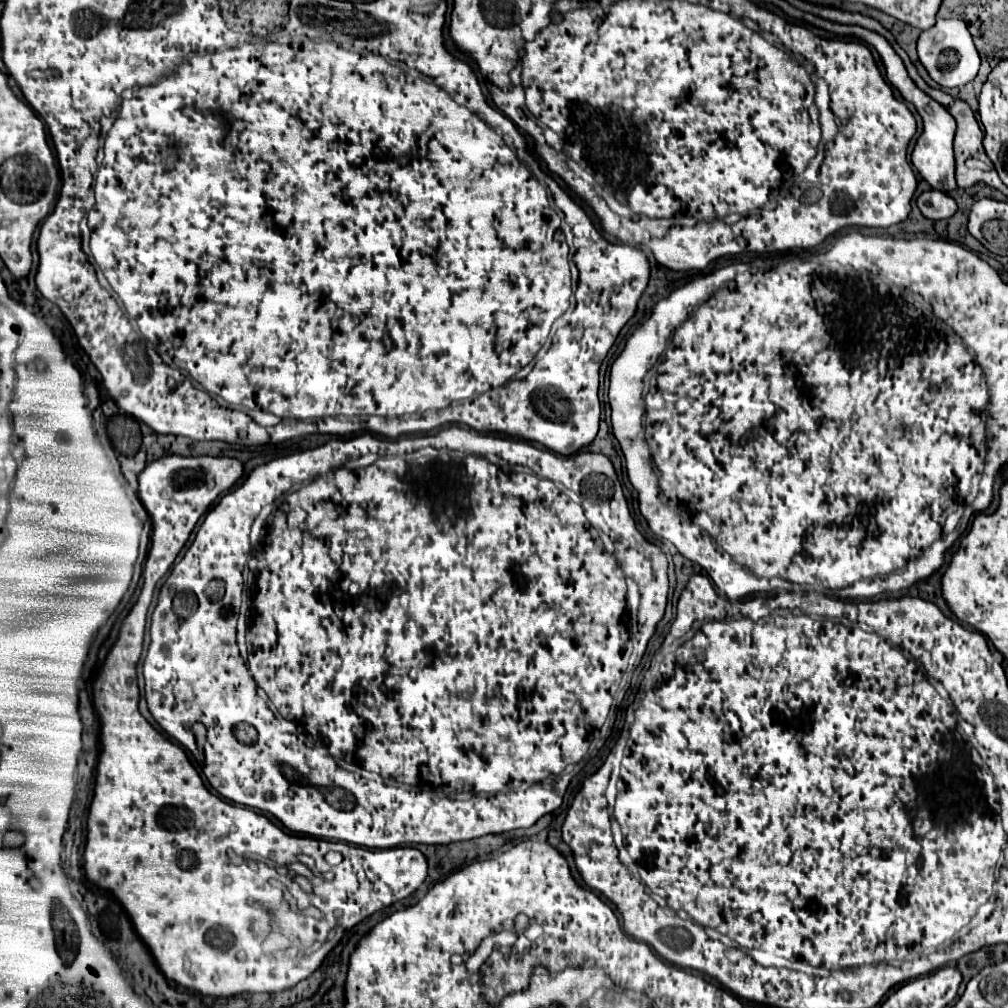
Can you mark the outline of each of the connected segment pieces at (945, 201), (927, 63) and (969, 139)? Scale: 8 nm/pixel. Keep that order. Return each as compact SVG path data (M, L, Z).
M936 189L924 191L924 193L916 199L916 205L918 205L920 213L922 213L926 219L932 219L932 221L950 219L950 217L956 213L956 201L954 201L952 197L948 197L946 193L936 191Z
M936 19L936 25L922 31L918 37L918 57L920 63L926 67L928 75L940 87L962 87L970 83L980 67L980 55L974 47L972 35L960 19Z
M896 43L896 47L894 47L894 51L904 59L904 65L906 65L906 69L908 69L910 79L912 79L928 97L932 97L934 101L938 101L938 103L956 119L958 129L956 129L956 137L954 137L954 157L956 157L956 183L958 183L958 187L962 187L962 189L964 189L964 187L972 187L972 185L978 183L978 181L984 181L986 185L996 187L998 181L1000 181L1000 177L998 177L998 173L996 173L996 169L994 169L994 165L992 165L992 161L990 161L988 155L984 153L984 147L982 147L982 131L980 131L978 121L976 121L972 109L968 107L968 103L964 103L964 101L960 101L960 99L956 99L956 97L952 97L952 95L940 91L940 89L928 87L928 85L922 81L922 77L918 75L916 67L914 67L912 61L908 59L908 55L900 49L898 43Z

